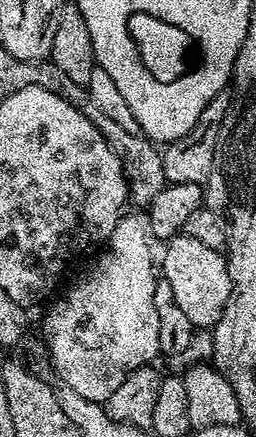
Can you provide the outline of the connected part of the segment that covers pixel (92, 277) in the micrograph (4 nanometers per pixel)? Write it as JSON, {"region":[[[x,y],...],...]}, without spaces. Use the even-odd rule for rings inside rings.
{"region":[[[143,212],[131,213],[124,213],[117,228],[113,228],[105,243],[107,251],[96,260],[95,267],[68,294],[61,295],[59,299],[56,297],[47,310],[47,350],[51,353],[51,362],[63,381],[62,385],[77,392],[77,396],[85,396],[85,400],[94,402],[106,403],[107,397],[121,388],[125,376],[160,357],[155,303],[157,266],[151,263],[152,243],[149,241],[147,215]]]}

